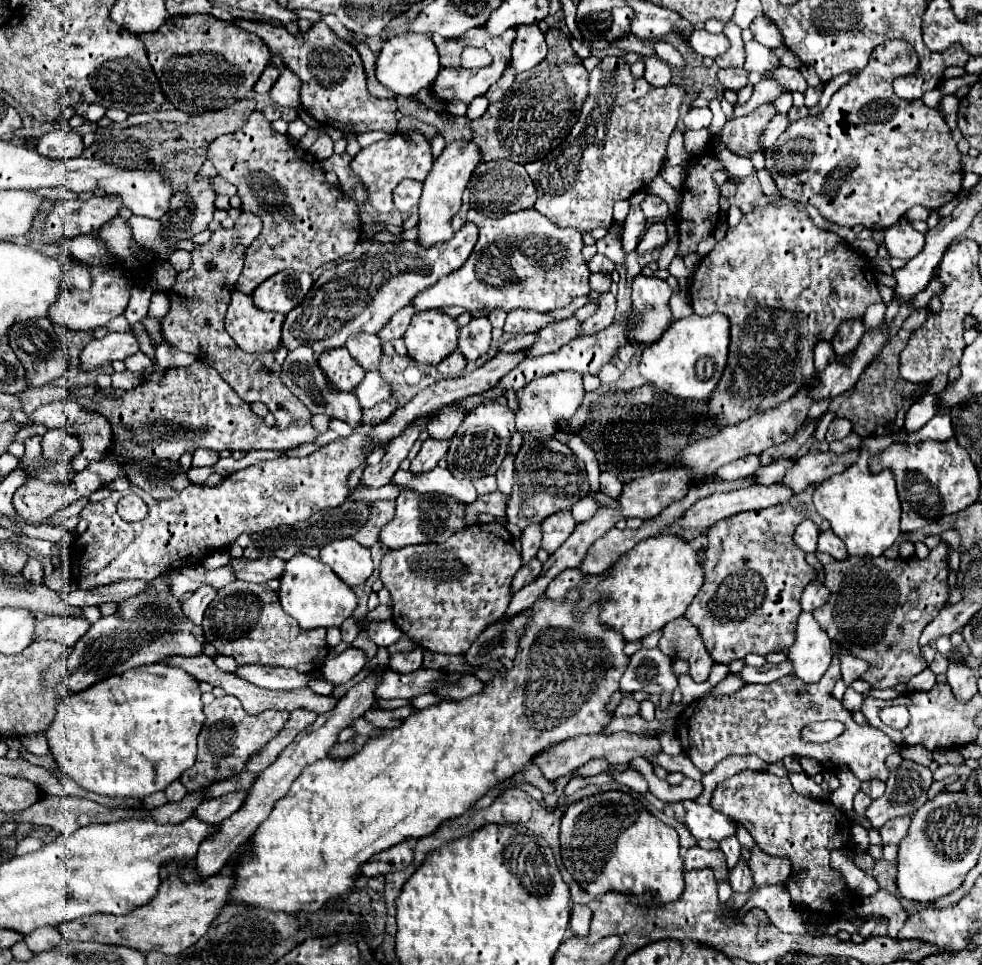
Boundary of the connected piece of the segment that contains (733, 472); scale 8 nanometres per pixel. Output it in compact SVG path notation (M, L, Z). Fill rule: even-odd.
M750 454L746 458L738 458L738 462L730 462L730 464L722 466L716 472L716 476L720 480L740 480L740 478L746 478L746 476L754 474L758 468L760 468L760 456Z

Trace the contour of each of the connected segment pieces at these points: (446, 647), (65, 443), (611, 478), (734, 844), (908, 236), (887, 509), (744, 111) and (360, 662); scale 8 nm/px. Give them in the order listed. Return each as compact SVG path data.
M490 522L490 524L474 524L474 526L466 526L464 530L460 530L458 534L452 534L446 542L442 544L418 544L418 546L404 546L402 550L386 550L384 556L382 556L382 564L380 564L380 578L384 582L384 586L390 590L392 594L392 620L396 622L396 626L402 630L402 634L406 634L416 646L422 646L430 652L440 652L440 654L464 654L470 644L478 638L478 634L500 620L500 616L506 612L506 606L510 604L510 584L512 584L512 578L514 574L518 572L518 568L522 566L522 558L520 554L514 550L512 546L512 536L510 532L506 530L506 526L498 524L498 522Z
M48 430L42 438L42 454L50 462L58 462L64 456L70 460L72 456L80 454L80 442L64 430Z
M612 472L600 474L600 490L602 490L606 496L618 498L618 494L622 492L622 486L624 486L624 484L616 478L616 474L612 474Z
M726 838L726 842L720 842L720 850L726 854L728 868L732 870L736 866L736 862L740 860L740 842L738 842L738 838Z
M906 218L898 220L894 226L884 230L884 246L890 252L890 258L902 258L910 260L916 258L922 252L924 246L924 236L916 232Z
M890 436L864 440L858 462L842 474L824 480L814 492L816 512L830 522L834 534L846 544L850 556L882 556L900 534L900 500L896 494L894 476L890 470L882 470L880 474L870 474L868 470L868 458L874 452L884 450L888 444L892 444Z
M760 80L760 82L754 86L754 92L752 92L750 100L744 105L734 108L733 119L752 113L762 102L772 102L772 100L776 100L782 92L784 92L784 88L782 88L778 82L774 82L774 80Z
M348 648L346 652L342 652L336 658L328 658L322 666L322 676L326 678L326 682L330 684L346 684L352 676L356 676L366 664L366 656L362 650L356 648Z

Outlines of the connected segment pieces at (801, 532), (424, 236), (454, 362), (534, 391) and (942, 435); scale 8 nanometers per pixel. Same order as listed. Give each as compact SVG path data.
M802 520L798 524L798 530L794 530L794 542L804 552L816 552L818 534L820 534L820 530L812 520Z
M452 140L446 144L442 154L434 160L432 170L428 178L424 180L424 192L420 198L420 234L418 240L422 246L432 246L434 242L444 242L454 236L450 228L450 218L458 214L462 206L462 194L476 170L476 166L482 162L482 156L478 154L478 146L474 146L474 140Z
M454 350L454 354L450 354L446 360L442 360L436 368L442 376L456 376L466 368L466 358L462 358L460 350Z
M560 370L558 374L548 374L546 378L534 378L516 392L520 402L520 412L516 414L516 430L524 434L524 440L536 440L538 436L552 436L560 422L568 422L584 398L582 376L574 370Z
M948 414L934 416L922 430L908 436L910 442L922 442L922 440L950 440L954 436L952 420Z

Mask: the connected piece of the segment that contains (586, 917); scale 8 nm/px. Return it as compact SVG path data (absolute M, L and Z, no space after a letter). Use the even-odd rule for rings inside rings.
M574 904L572 906L572 920L570 920L570 930L574 936L586 936L588 926L592 920L592 910L586 904Z

